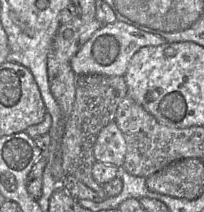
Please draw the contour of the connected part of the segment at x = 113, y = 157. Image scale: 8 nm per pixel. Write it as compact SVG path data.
M115 121L110 122L99 133L93 155L96 161L121 167L126 155L126 142Z

